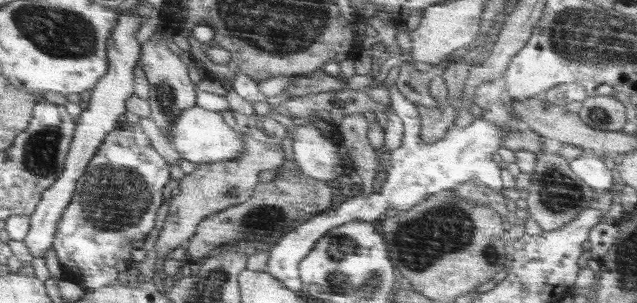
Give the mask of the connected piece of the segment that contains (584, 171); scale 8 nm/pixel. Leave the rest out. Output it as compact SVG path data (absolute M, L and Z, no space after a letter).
M584 152L580 157L570 161L572 171L591 188L603 188L603 192L607 192L607 188L611 188L613 182L613 173L603 158L597 155Z

